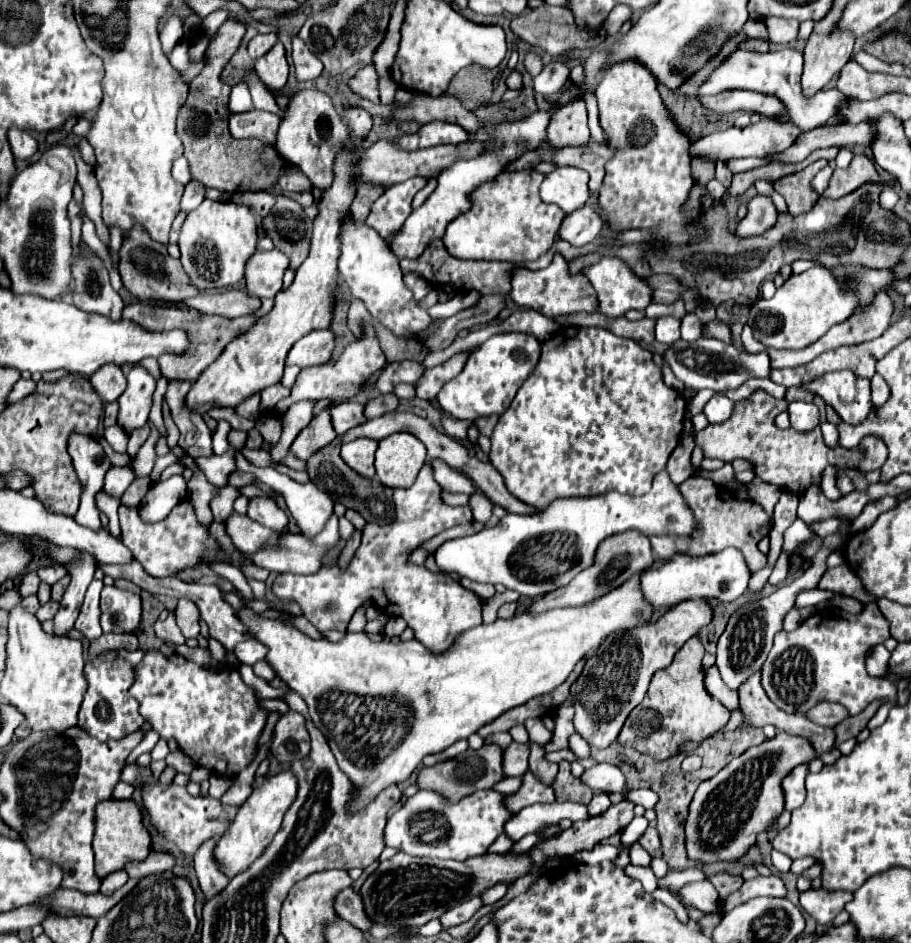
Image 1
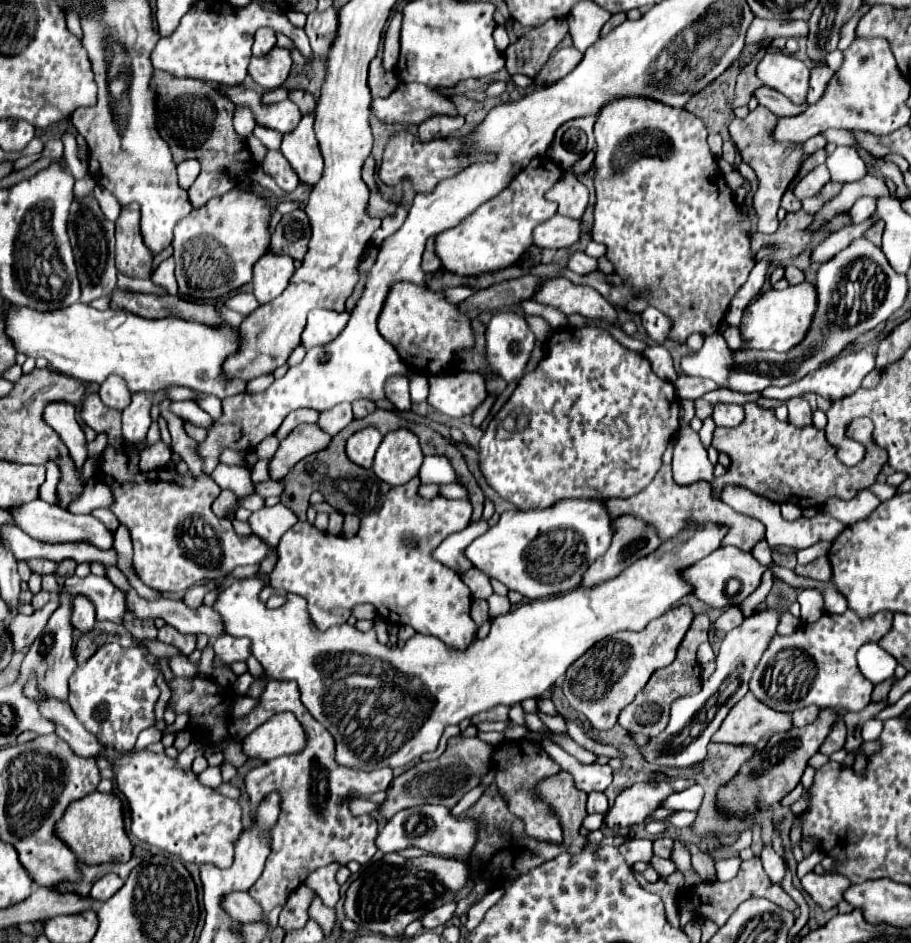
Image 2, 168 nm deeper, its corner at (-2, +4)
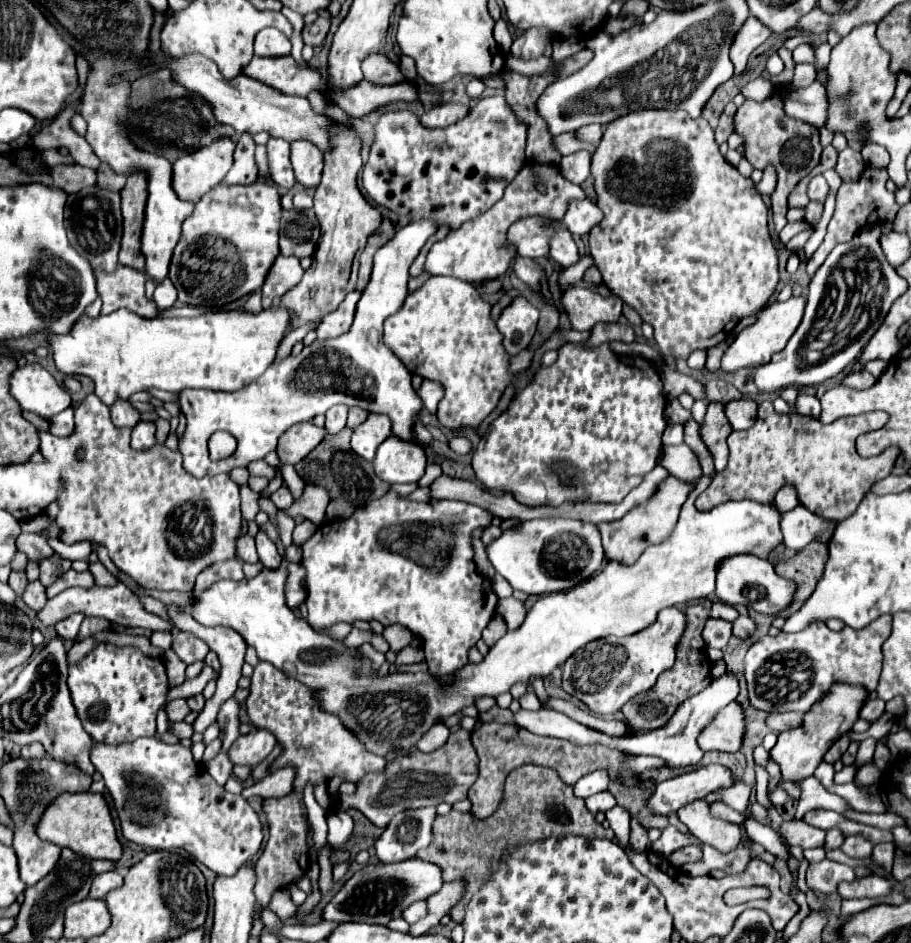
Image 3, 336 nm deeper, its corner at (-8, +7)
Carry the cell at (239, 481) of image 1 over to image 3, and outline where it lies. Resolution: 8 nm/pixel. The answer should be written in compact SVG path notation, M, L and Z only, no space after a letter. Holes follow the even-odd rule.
M288 486L278 488L270 498L272 498L272 502L276 504L276 508L290 508L290 506L292 506L292 502L294 502L292 492L290 492L290 488L288 488Z

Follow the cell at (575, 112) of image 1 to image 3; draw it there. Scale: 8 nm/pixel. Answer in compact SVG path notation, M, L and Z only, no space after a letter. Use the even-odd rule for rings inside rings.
M588 124L584 128L578 128L576 136L578 136L578 140L596 146L600 142L600 136L602 136L602 126L600 124Z

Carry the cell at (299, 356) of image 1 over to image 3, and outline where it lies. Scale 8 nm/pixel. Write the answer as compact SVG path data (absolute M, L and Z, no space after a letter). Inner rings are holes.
M354 290L344 298L344 302L332 314L324 316L324 320L316 328L318 340L328 340L328 338L336 338L336 336L344 334L352 326L358 300L360 300L360 292Z

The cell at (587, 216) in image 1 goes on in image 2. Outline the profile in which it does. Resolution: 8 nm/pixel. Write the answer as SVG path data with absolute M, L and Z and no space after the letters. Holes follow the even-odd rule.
M554 215L552 219L548 219L548 221L540 223L540 227L536 227L532 239L534 239L532 245L538 249L570 247L580 239L580 221L562 217L562 215Z

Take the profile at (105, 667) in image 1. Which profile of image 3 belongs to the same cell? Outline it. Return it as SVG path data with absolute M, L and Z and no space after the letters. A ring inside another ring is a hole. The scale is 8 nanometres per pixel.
M102 642L86 658L70 666L68 688L76 712L92 740L124 744L156 734L156 714L166 702L168 678L162 660L148 658L134 646L120 648Z

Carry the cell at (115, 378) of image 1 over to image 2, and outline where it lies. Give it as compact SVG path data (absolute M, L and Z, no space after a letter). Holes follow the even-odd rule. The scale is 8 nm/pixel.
M114 375L100 385L98 393L100 393L100 399L106 407L118 409L118 411L124 411L124 407L128 407L130 399L132 399L132 393L128 391L124 379L114 377Z

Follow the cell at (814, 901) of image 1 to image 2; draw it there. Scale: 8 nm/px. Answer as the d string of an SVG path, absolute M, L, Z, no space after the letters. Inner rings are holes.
M808 873L802 877L802 887L824 911L828 911L842 901L842 893L850 887L850 883L844 879L844 875L836 873Z

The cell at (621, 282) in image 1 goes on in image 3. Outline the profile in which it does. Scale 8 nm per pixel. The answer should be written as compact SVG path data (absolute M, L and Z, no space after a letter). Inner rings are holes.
M568 230L558 232L552 240L550 240L550 258L556 260L560 266L574 266L580 260L580 252L576 242L570 238Z

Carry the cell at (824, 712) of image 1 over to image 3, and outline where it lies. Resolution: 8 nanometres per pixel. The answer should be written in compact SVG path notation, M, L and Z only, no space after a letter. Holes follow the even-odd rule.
M774 712L768 716L768 726L772 730L790 730L790 728L798 728L804 720L804 714L800 712Z

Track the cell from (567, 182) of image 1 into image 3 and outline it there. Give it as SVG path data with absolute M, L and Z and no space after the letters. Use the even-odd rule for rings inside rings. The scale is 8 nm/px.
M582 198L582 200L572 200L564 218L562 218L562 224L572 232L572 234L586 234L590 232L590 228L594 224L598 224L602 220L602 210L592 204L590 198Z

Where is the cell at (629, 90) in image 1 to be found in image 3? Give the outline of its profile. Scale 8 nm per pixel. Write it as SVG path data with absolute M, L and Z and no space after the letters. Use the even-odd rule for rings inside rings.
M682 110L630 112L604 126L602 140L592 156L592 172L594 172L594 188L598 194L596 204L604 212L604 218L590 230L590 254L594 256L594 262L602 272L604 284L626 304L630 304L642 316L644 322L650 322L654 326L654 338L658 342L658 350L664 356L688 358L688 354L698 348L708 350L724 342L742 318L758 314L768 304L778 284L778 258L776 258L776 248L768 234L768 208L762 202L760 194L754 190L754 182L750 178L744 178L732 164L724 160L724 156L718 150L718 144L714 142L714 132L706 120L702 118L694 120L688 116L688 112Z

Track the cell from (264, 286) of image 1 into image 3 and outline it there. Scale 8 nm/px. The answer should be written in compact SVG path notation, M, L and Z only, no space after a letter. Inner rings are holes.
M280 254L266 274L266 280L262 286L262 306L270 308L278 296L282 296L284 292L288 292L292 286L300 282L302 274L304 270L298 258Z

